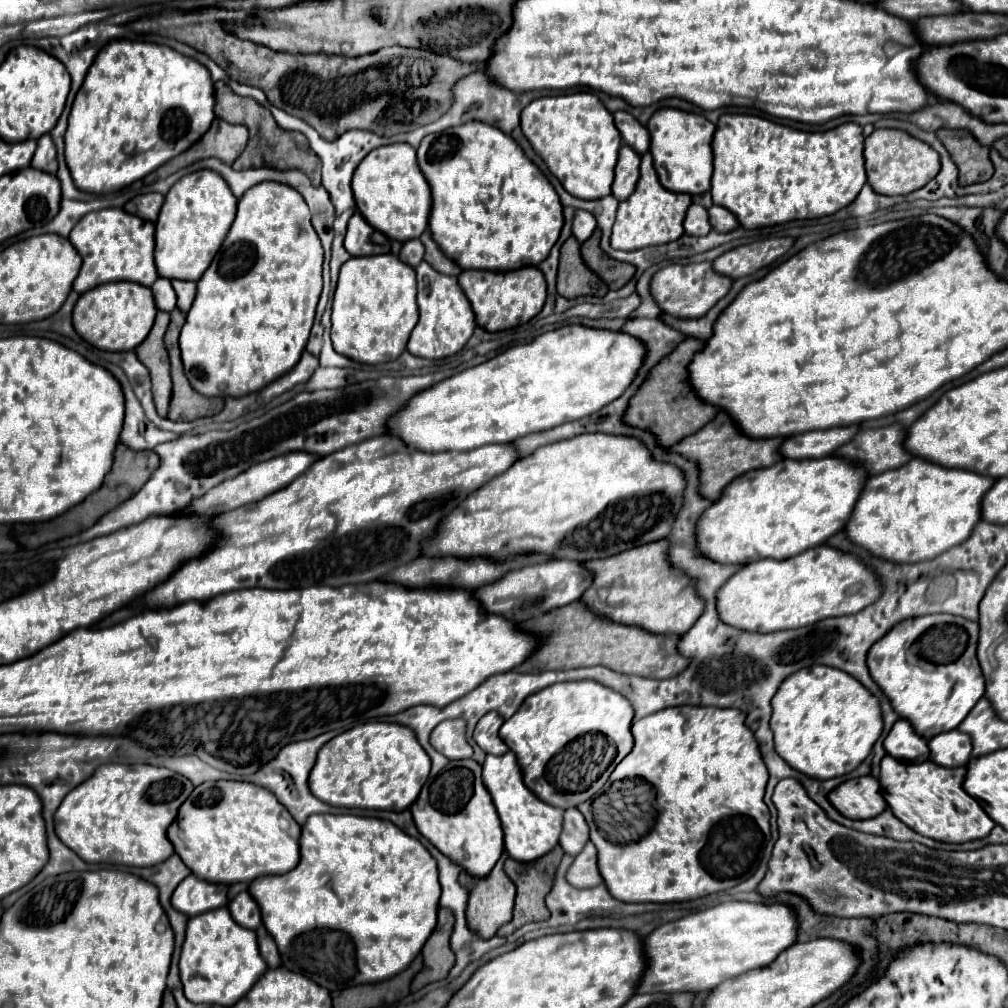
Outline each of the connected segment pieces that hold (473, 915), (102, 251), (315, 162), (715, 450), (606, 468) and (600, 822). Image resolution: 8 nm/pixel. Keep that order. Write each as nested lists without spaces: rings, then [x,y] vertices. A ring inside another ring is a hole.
[[[504,854],[498,864],[494,866],[494,870],[486,876],[486,878],[472,878],[466,872],[460,872],[458,882],[462,884],[462,888],[466,888],[468,892],[468,906],[466,906],[466,922],[468,928],[472,932],[476,932],[480,938],[488,940],[496,934],[496,930],[512,920],[512,908],[514,908],[514,896],[516,896],[516,888],[512,884],[512,880],[506,876],[504,872],[504,860],[508,856]]]
[[[106,208],[86,214],[74,226],[68,240],[82,256],[82,268],[74,280],[74,290],[78,294],[84,294],[100,284],[122,280],[150,286],[158,278],[154,264],[154,224],[132,216],[122,208]]]
[[[214,82],[214,98],[216,98],[214,112],[216,112],[218,118],[226,120],[228,124],[242,124],[242,126],[246,126],[250,130],[248,146],[236,158],[236,162],[232,164],[234,170],[260,168],[260,166],[270,166],[270,168],[278,168],[278,170],[298,168],[298,170],[306,172],[306,176],[310,176],[314,186],[320,186],[320,160],[312,152],[312,148],[308,148],[308,140],[300,132],[288,132],[288,130],[278,128],[274,116],[270,114],[270,110],[262,108],[252,98],[236,96],[234,92],[230,92],[230,88],[224,82]]]
[[[720,412],[714,420],[710,420],[704,428],[700,428],[696,434],[686,436],[682,442],[674,444],[670,452],[682,454],[688,460],[694,460],[700,468],[700,492],[702,498],[714,502],[722,496],[722,490],[726,484],[730,484],[736,476],[746,474],[748,470],[768,468],[776,464],[780,458],[778,446],[782,444],[782,438],[766,438],[766,440],[752,440],[738,432],[734,422],[728,414]]]
[[[582,434],[538,448],[534,454],[516,460],[510,472],[478,488],[442,520],[442,528],[438,528],[438,536],[424,556],[494,556],[494,560],[506,560],[506,556],[522,556],[522,552],[546,552],[552,560],[578,562],[614,556],[666,538],[682,508],[682,490],[682,472],[672,464],[652,460],[636,438]]]
[[[676,706],[636,720],[632,724],[632,736],[634,736],[632,752],[616,766],[604,788],[594,798],[578,806],[578,810],[584,814],[590,826],[590,840],[598,848],[598,868],[604,878],[604,884],[610,888],[610,894],[622,902],[684,902],[714,892],[730,890],[742,880],[750,878],[756,872],[764,854],[764,846],[770,840],[770,810],[764,802],[768,770],[760,756],[760,748],[752,730],[744,724],[744,714],[732,708]]]

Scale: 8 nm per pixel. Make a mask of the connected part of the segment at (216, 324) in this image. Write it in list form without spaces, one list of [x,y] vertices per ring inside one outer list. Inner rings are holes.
[[[262,182],[262,184],[254,186],[254,188],[250,188],[238,202],[238,216],[236,216],[236,220],[234,220],[234,224],[232,224],[220,252],[212,260],[210,268],[198,280],[196,300],[194,300],[192,308],[190,308],[190,312],[186,316],[186,324],[182,326],[182,332],[180,332],[180,352],[182,352],[184,372],[186,372],[186,378],[192,384],[192,388],[202,396],[240,398],[240,396],[246,396],[250,392],[260,392],[266,384],[270,384],[276,378],[280,378],[282,374],[286,374],[300,360],[300,354],[302,354],[302,350],[304,350],[304,346],[308,342],[320,292],[322,292],[322,246],[320,246],[318,234],[314,232],[314,228],[310,224],[310,210],[308,210],[306,202],[302,200],[302,196],[294,188],[278,184],[278,182]]]

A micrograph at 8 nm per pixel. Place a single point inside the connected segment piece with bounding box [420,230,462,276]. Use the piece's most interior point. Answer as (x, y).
(434, 257)

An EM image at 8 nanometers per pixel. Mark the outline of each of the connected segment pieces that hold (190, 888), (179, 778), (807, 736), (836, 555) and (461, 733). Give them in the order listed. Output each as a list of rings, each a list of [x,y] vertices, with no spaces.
[[[190,874],[186,876],[186,880],[182,880],[182,884],[178,884],[170,902],[174,904],[174,908],[178,908],[178,912],[186,916],[196,916],[226,906],[228,904],[226,892],[228,892],[226,884],[212,884]]]
[[[148,764],[98,766],[86,784],[64,796],[54,812],[56,836],[82,860],[92,864],[154,866],[166,860],[174,846],[166,830],[194,784],[178,772]]]
[[[810,666],[790,674],[778,688],[772,700],[770,730],[774,732],[776,752],[794,770],[816,780],[830,780],[856,770],[872,752],[874,742],[882,734],[882,716],[878,700],[850,674],[830,666]]]
[[[822,544],[786,560],[764,558],[764,560],[742,566],[716,592],[716,610],[718,610],[718,618],[724,624],[730,624],[734,628],[742,628],[746,632],[778,632],[778,630],[808,626],[824,618],[856,614],[862,608],[866,608],[866,604],[872,604],[874,600],[878,600],[880,592],[882,592],[882,586],[878,584],[878,576],[868,566],[864,566],[856,556],[842,554]]]
[[[444,720],[430,734],[430,744],[448,760],[472,758],[472,746],[466,742],[464,720]]]

